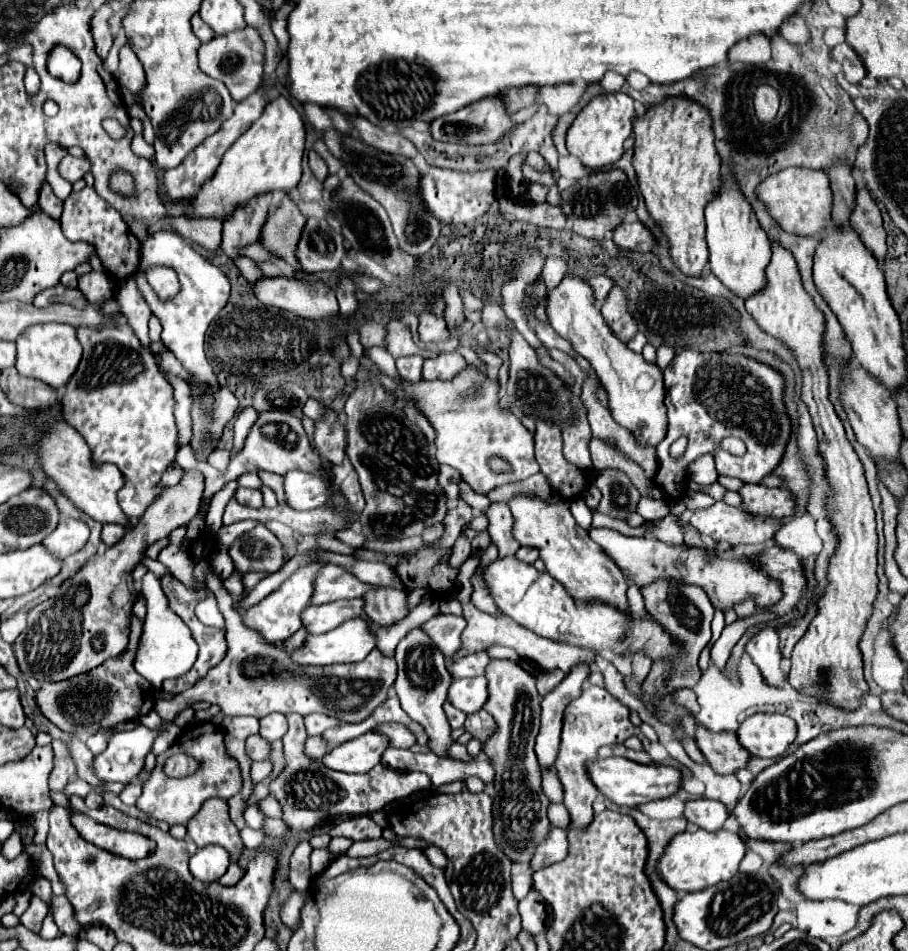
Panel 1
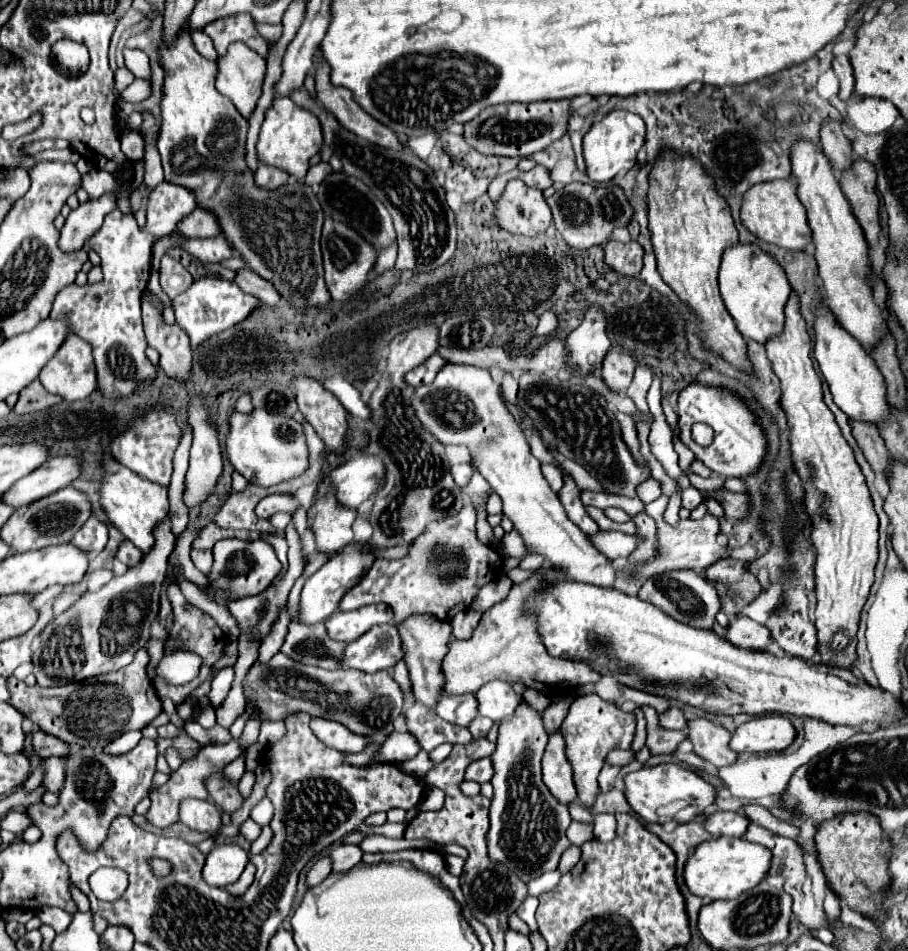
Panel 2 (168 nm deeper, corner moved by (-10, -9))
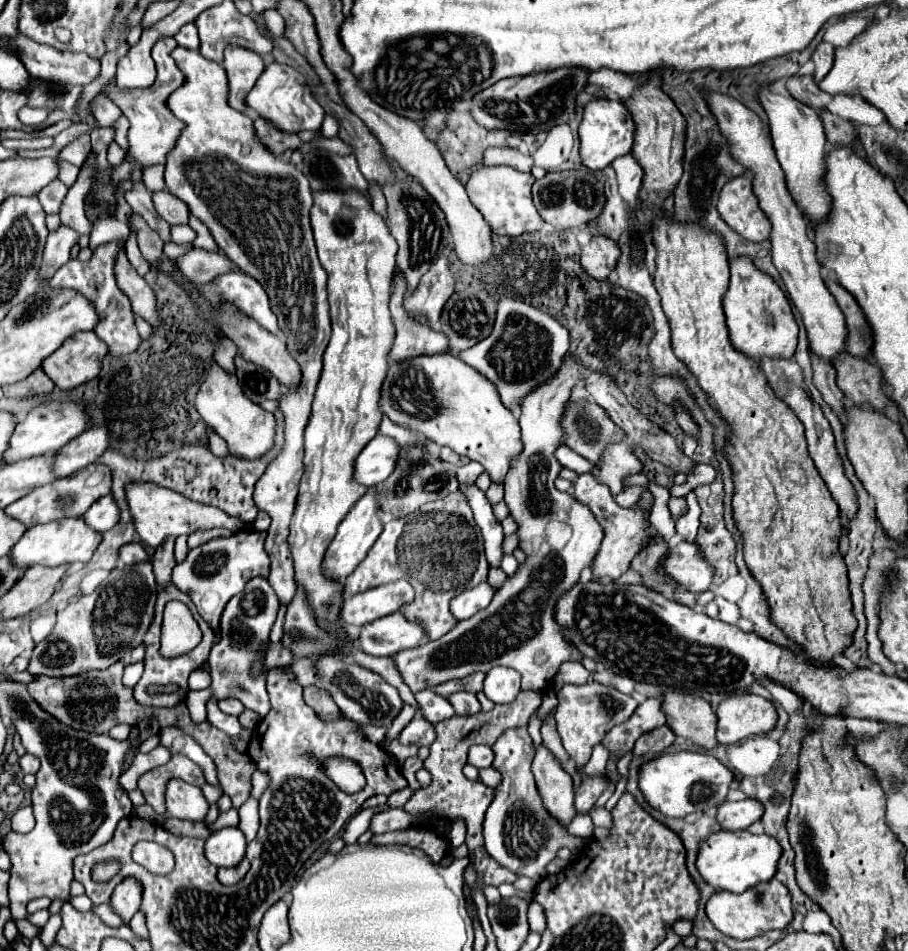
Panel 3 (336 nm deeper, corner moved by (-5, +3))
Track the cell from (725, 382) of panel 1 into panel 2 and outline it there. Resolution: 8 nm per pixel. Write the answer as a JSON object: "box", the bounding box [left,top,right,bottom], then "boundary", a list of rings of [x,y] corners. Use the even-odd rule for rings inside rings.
{"box":[678,382,766,478],"boundary":[[[696,382],[688,384],[678,396],[678,426],[680,426],[680,440],[696,454],[696,458],[702,460],[710,470],[716,470],[726,478],[730,476],[740,478],[756,472],[766,454],[766,438],[762,434],[762,428],[756,424],[756,418],[748,412],[748,404],[728,390],[702,386]],[[694,422],[704,422],[712,426],[714,430],[712,446],[708,448],[698,446],[690,438],[690,428]]]}

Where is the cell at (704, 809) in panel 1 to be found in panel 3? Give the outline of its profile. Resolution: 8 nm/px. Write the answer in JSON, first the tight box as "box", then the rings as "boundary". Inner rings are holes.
{"box":[717,798,763,830],"boundary":[[[745,798],[739,802],[723,802],[717,806],[717,822],[723,830],[745,830],[763,816],[757,800]]]}

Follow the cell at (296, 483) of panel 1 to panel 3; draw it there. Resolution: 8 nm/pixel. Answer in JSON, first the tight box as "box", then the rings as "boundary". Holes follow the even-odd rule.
{"box":[353,436,401,488],"boundary":[[[375,436],[357,456],[353,480],[357,484],[363,484],[365,488],[371,488],[375,484],[381,484],[389,472],[393,472],[393,464],[397,462],[397,456],[401,454],[401,446],[389,438],[389,436]]]}

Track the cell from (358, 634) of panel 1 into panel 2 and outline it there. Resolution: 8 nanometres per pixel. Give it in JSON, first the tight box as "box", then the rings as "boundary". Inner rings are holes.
{"box":[342,624,404,672],"boundary":[[[394,624],[370,628],[366,636],[350,642],[342,654],[342,666],[362,672],[378,672],[394,668],[404,658],[402,640]]]}

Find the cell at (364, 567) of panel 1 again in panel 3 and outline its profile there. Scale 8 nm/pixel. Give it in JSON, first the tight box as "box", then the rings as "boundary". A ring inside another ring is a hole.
{"box":[187,576,279,722],"boundary":[[[261,576],[249,580],[249,584],[243,588],[243,592],[239,592],[237,596],[233,596],[233,600],[229,600],[229,604],[225,606],[223,616],[221,616],[221,642],[217,646],[213,646],[211,654],[209,654],[209,670],[211,670],[213,682],[207,690],[199,690],[199,692],[191,690],[187,694],[187,708],[191,712],[193,722],[205,720],[205,704],[211,696],[215,696],[217,700],[223,700],[225,694],[241,700],[245,708],[255,710],[261,718],[267,716],[271,704],[269,704],[269,694],[265,690],[265,676],[251,678],[249,670],[251,670],[251,662],[257,660],[261,656],[261,652],[265,650],[277,610],[279,610],[277,594],[275,594],[273,586],[269,584],[269,580],[261,578]]]}

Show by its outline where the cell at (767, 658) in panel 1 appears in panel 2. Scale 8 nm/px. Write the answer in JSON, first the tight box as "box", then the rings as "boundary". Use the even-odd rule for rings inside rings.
{"box":[726,614,770,650],"boundary":[[[736,614],[734,620],[730,620],[730,624],[726,626],[726,638],[740,648],[766,650],[766,644],[770,642],[770,632],[762,624],[756,624],[754,620]]]}

